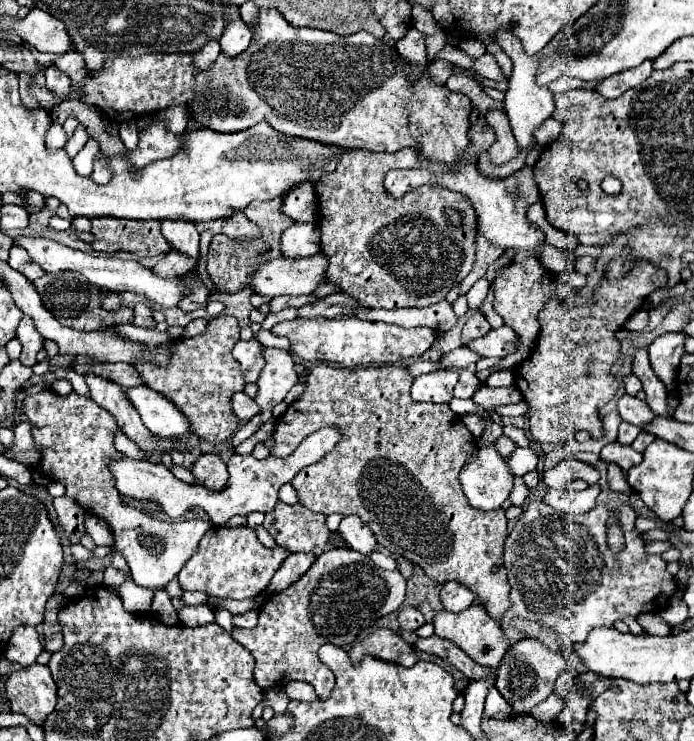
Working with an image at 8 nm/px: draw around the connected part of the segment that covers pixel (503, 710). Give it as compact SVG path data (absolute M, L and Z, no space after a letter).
M489 690L487 700L485 700L485 718L511 718L513 716L513 708L507 704L507 700L503 700L503 696L499 694L499 690Z

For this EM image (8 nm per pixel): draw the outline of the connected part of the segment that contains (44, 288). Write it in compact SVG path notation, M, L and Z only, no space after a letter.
M55 272L55 274L45 274L43 278L35 280L35 288L43 300L43 304L47 306L47 310L51 310L51 314L63 322L63 326L75 328L75 330L99 330L101 326L113 328L119 324L129 324L133 322L133 308L129 306L121 306L119 310L105 310L101 306L101 294L103 288L99 286L91 286L91 282L87 282L79 272Z

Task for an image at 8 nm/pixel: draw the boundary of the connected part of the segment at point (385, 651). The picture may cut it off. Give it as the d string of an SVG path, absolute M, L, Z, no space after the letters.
M381 628L377 632L373 632L371 636L357 642L349 650L349 658L351 658L353 666L357 666L363 660L363 656L373 656L373 658L379 658L385 662L401 664L405 668L409 668L417 662L413 646L407 644L399 634L395 634L389 628Z

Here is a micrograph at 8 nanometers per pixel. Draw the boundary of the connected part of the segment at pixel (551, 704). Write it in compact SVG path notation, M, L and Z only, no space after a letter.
M551 694L547 700L539 702L539 706L531 710L531 716L541 722L557 722L561 708L563 708L563 702L555 694Z

